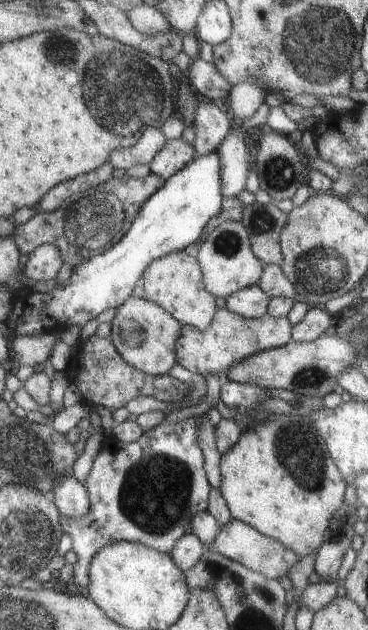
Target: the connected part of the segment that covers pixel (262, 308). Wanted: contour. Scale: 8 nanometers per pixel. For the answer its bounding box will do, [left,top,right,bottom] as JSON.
[226,284,270,318]

